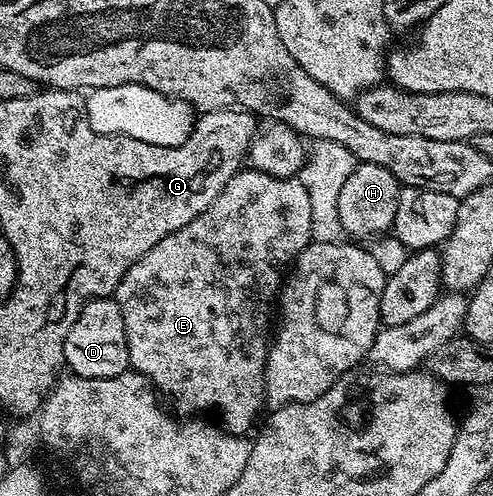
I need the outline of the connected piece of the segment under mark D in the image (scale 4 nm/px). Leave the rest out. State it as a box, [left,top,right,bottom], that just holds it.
[64,297,130,378]

